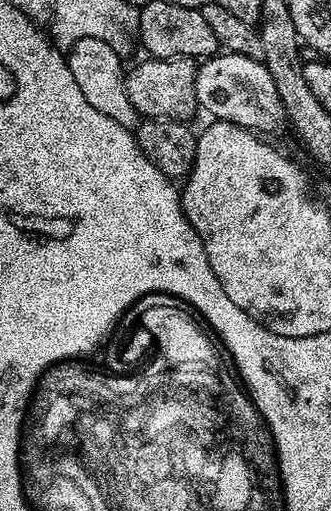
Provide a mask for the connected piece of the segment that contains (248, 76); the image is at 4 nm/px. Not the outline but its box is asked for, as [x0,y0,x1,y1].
[196,53,285,133]

